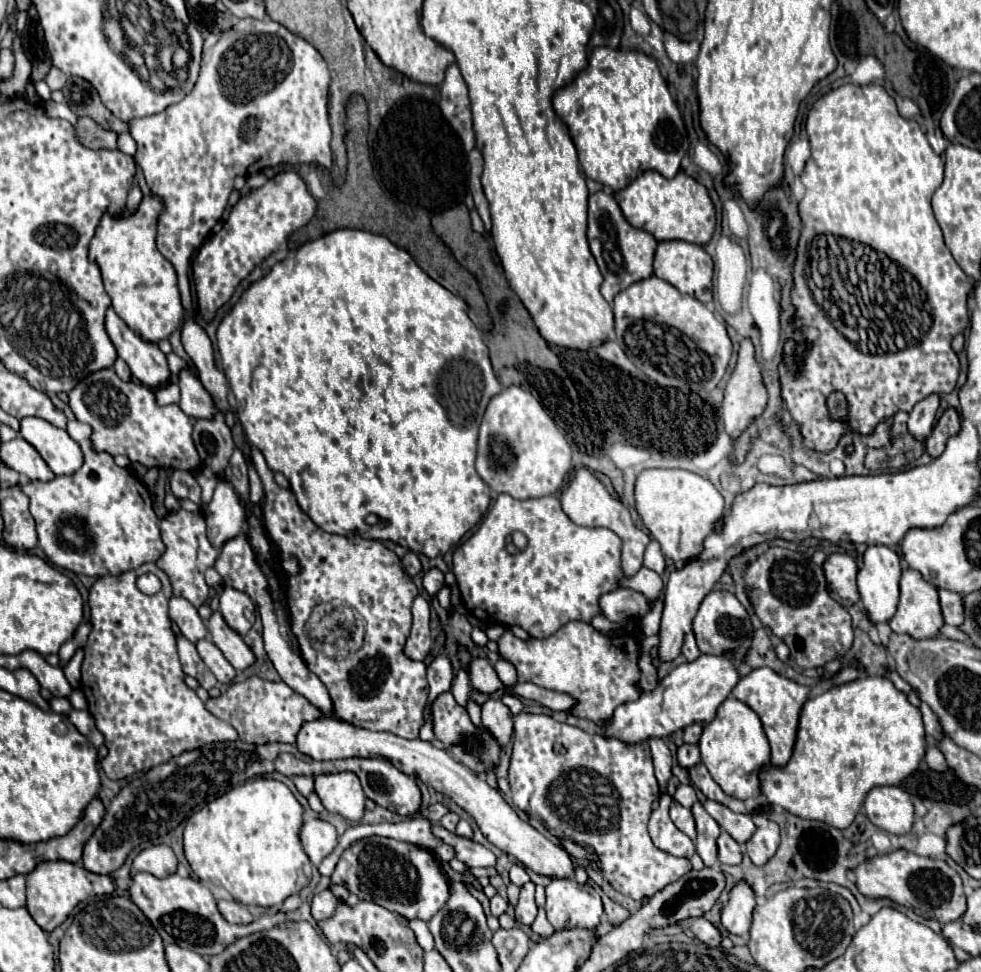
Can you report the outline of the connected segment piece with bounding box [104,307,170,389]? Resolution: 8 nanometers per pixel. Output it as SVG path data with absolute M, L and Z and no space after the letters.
M108 307L104 323L110 341L118 351L118 357L128 363L134 379L152 389L168 383L170 369L166 363L166 355L158 349L156 343L146 341L136 331L132 331L112 307Z

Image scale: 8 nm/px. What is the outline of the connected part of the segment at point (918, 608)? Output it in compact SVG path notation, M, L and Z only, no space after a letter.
M904 569L902 579L900 579L900 603L896 615L888 621L890 629L894 633L908 633L914 639L926 639L926 637L938 637L938 629L944 625L942 613L940 613L940 603L938 603L938 593L934 585L928 585L918 571Z

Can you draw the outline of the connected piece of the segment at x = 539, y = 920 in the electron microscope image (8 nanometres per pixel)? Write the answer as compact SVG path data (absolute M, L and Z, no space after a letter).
M540 909L540 911L538 911L538 917L536 917L536 921L532 923L532 931L534 931L534 933L538 933L540 937L550 937L550 935L554 933L552 925L550 925L550 923L548 923L548 919L546 919L544 909Z

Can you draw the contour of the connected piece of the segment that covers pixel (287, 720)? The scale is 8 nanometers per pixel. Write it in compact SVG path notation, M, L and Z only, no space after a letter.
M248 677L240 683L232 683L220 697L208 699L206 709L212 715L216 715L218 719L230 723L238 731L238 737L244 743L274 743L274 741L280 741L280 743L292 743L294 745L296 743L296 733L300 731L300 725L304 725L304 721L316 721L316 717L324 717L320 713L320 709L316 709L306 697L292 691L284 681L274 683L274 681L258 679L258 677Z

